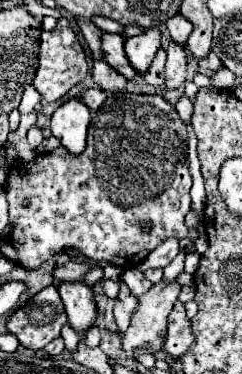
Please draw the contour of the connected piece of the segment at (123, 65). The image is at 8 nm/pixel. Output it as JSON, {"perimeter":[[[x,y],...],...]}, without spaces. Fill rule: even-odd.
{"perimeter":[[[101,33],[101,53],[103,53],[103,59],[115,69],[119,71],[123,77],[127,79],[133,79],[137,77],[137,71],[133,71],[129,67],[129,61],[125,59],[125,51],[123,51],[123,41],[121,35],[115,35],[115,33]]]}

